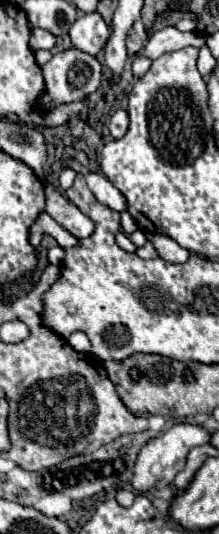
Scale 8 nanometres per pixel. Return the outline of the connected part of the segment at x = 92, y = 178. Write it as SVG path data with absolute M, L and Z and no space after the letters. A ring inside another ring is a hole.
M89 172L85 178L87 178L89 190L95 194L95 198L101 204L105 204L105 206L109 206L111 210L117 210L117 212L125 212L127 210L125 196L105 176L99 176L99 174Z

